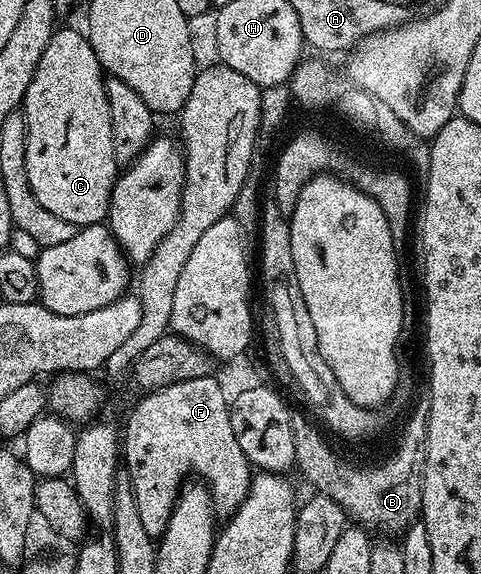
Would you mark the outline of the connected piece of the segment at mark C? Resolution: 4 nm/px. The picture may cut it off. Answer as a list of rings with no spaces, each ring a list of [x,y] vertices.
[[[64,27],[61,31],[59,28],[52,32],[46,50],[42,53],[42,61],[38,61],[38,69],[34,69],[30,89],[26,89],[22,104],[26,129],[28,130],[28,136],[26,137],[26,177],[30,177],[30,189],[34,189],[34,197],[38,197],[38,202],[46,209],[50,209],[50,213],[62,217],[62,221],[70,221],[77,229],[89,227],[95,223],[104,223],[107,220],[108,203],[112,199],[112,187],[116,184],[118,174],[118,164],[114,157],[114,137],[110,133],[110,105],[106,101],[105,78],[106,72],[100,66],[87,34],[83,30],[75,31],[72,27]]]

